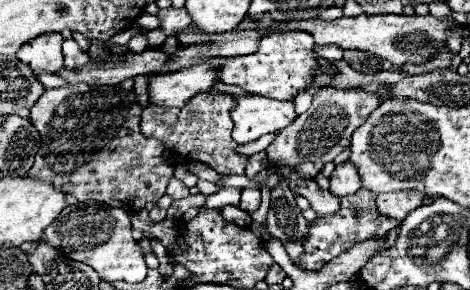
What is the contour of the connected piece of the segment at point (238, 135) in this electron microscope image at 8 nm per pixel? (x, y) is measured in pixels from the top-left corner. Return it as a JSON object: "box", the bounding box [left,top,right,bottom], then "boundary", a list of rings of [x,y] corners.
{"box":[232,96,294,144],"boundary":[[[242,96],[236,98],[236,106],[232,108],[234,132],[232,138],[238,144],[246,144],[258,140],[264,134],[274,134],[294,122],[294,102],[286,100],[270,100],[262,96]]]}

